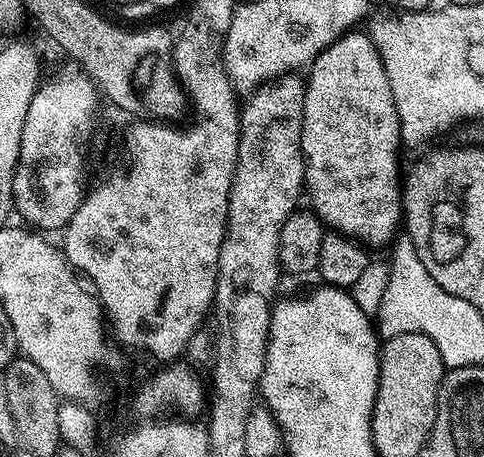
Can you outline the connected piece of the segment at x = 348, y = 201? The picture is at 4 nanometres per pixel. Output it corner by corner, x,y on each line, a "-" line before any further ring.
350,29
345,34
340,35
336,41
327,49
323,49
315,57
315,61
310,63
307,68
308,75
304,80
305,100
303,101
303,125
301,126
301,152
305,158
305,185
304,190
309,195
308,206
313,214
320,217
326,228
339,231
350,239
357,240
358,243
366,248
381,247
392,244
395,238
395,232
403,221
403,208
401,205
401,196
403,194
403,171
397,168
397,150
402,150
401,126
399,117
395,109
395,101
391,97
391,85
387,81
387,73
383,61
373,44
372,34
361,32
361,29

